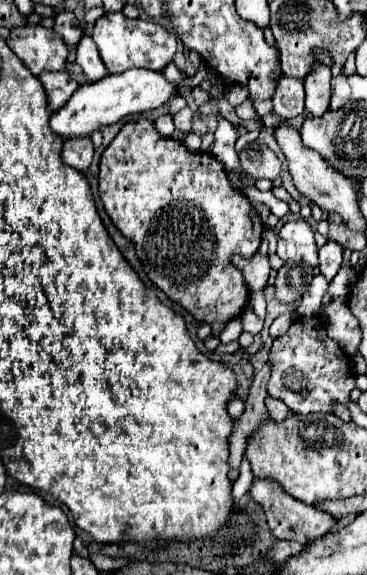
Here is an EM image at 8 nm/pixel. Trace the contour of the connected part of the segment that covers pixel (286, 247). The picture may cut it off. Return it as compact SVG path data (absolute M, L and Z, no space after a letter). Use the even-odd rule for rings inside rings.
M304 219L288 221L278 231L278 257L286 263L318 265L318 247L314 243L314 231Z

